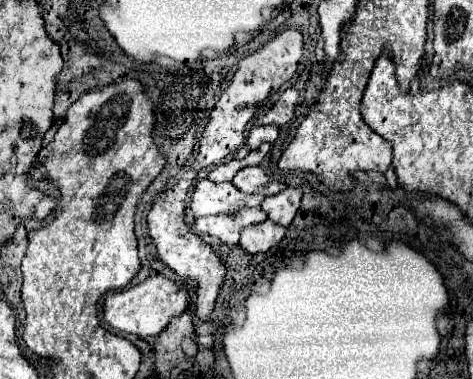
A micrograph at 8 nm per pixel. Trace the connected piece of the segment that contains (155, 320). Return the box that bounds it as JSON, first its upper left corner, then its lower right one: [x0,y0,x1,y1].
[104,276,188,336]

